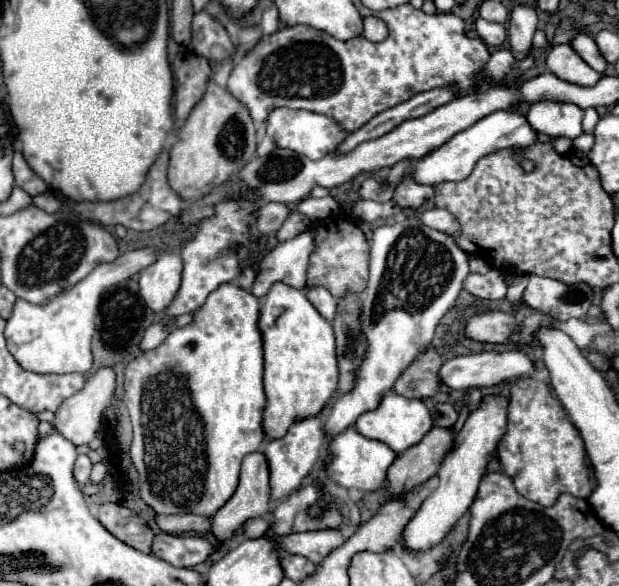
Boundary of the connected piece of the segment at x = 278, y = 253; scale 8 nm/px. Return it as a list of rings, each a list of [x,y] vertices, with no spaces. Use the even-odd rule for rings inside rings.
[[[309,231],[285,243],[279,243],[273,251],[269,251],[261,259],[251,293],[257,299],[263,299],[269,287],[277,281],[283,281],[295,289],[303,289],[311,251],[313,251],[313,235]]]

